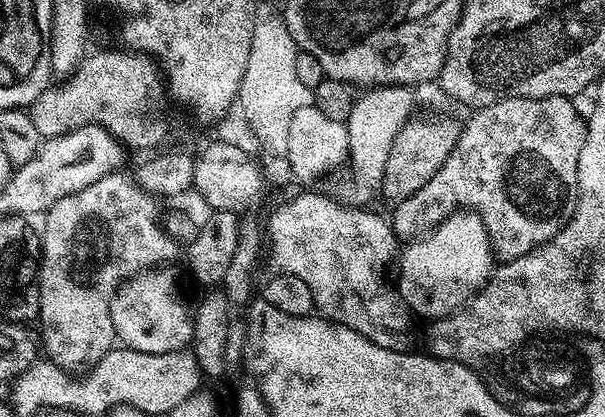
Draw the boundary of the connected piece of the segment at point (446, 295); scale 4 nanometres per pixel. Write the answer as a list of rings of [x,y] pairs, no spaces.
[[[460,209],[432,231],[416,237],[402,248],[397,259],[397,290],[408,312],[424,315],[427,321],[442,319],[459,310],[486,285],[496,266],[497,255],[483,219],[474,211]]]

